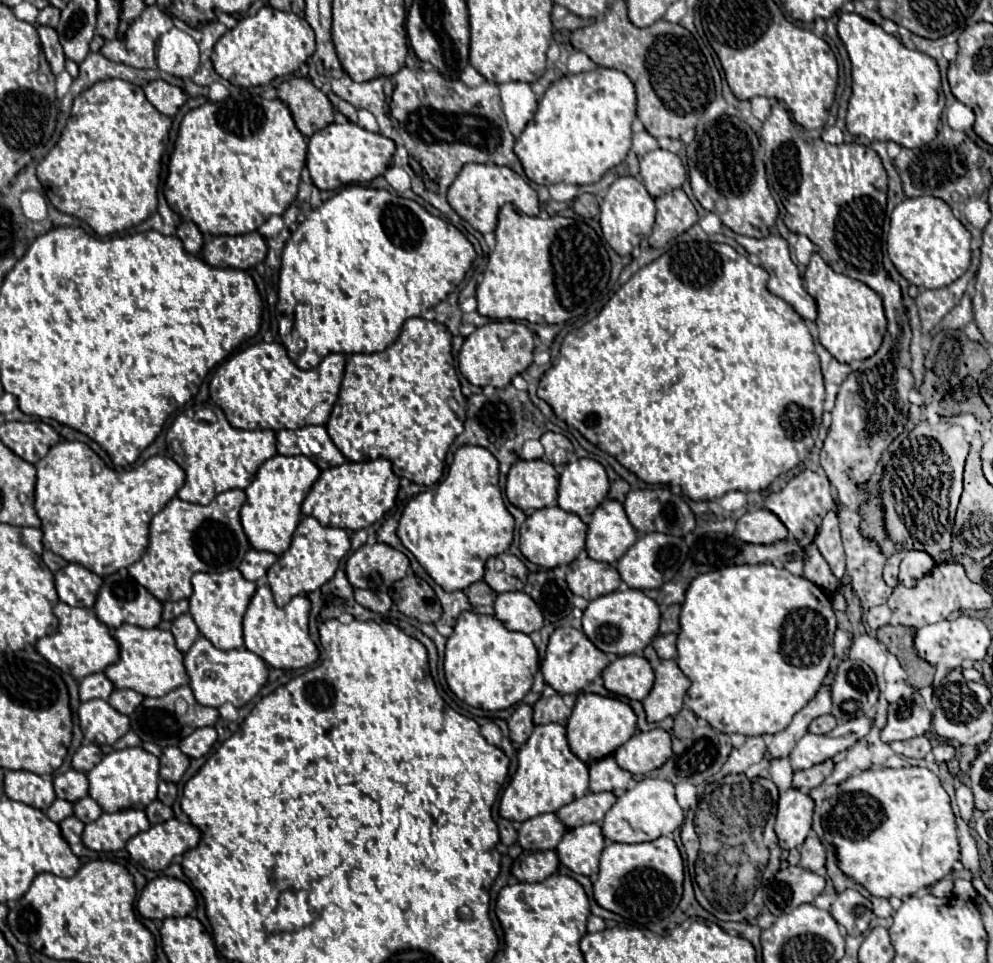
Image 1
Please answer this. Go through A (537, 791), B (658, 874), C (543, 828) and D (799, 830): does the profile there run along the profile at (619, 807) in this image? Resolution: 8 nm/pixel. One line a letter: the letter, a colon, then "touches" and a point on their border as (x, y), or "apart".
A: apart
B: touches (637, 842)
C: apart
D: apart

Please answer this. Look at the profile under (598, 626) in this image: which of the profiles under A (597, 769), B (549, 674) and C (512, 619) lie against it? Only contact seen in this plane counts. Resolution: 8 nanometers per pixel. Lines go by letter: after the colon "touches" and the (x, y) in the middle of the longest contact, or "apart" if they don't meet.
A: apart
B: touches (593, 642)
C: apart

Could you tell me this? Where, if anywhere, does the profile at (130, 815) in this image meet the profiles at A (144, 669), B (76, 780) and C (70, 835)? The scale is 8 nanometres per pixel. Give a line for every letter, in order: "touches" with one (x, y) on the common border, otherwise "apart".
A: apart
B: apart
C: touches (82, 833)

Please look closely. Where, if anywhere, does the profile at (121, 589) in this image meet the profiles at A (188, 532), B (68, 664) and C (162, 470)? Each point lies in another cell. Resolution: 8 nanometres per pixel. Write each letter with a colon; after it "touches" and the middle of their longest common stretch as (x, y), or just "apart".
A: touches (143, 586)
B: touches (100, 620)
C: touches (114, 572)

